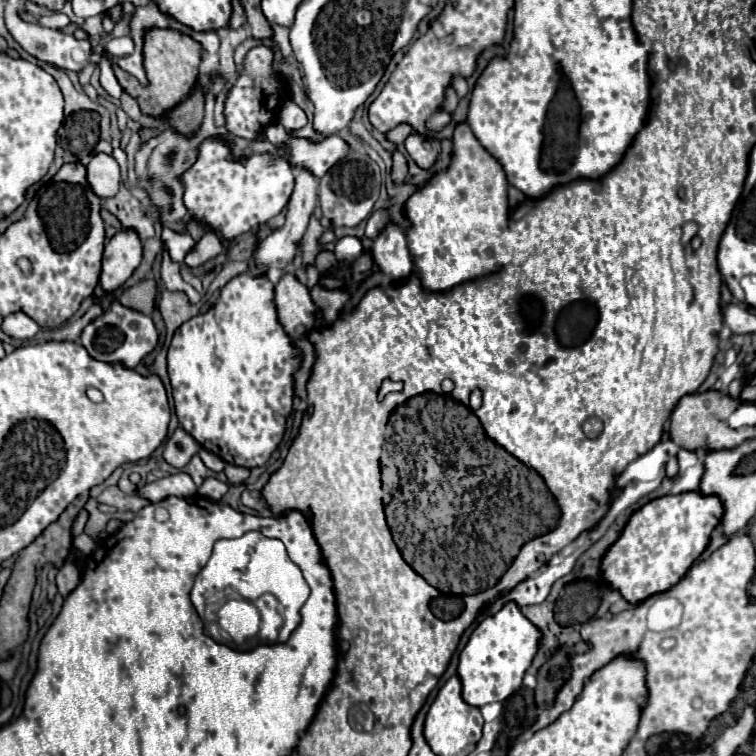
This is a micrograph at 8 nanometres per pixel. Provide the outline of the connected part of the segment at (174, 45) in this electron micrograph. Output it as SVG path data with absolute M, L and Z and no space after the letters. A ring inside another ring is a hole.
M149 28L145 30L145 38L143 38L143 66L149 84L135 88L133 92L129 90L127 94L131 94L139 102L143 114L157 118L191 92L199 74L197 72L199 60L201 60L201 44L195 42L191 36L185 36L179 30L171 30L171 28ZM153 46L161 50L153 50Z

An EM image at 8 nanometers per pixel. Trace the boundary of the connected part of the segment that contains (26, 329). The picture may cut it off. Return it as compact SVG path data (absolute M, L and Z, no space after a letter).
M15 312L9 314L7 318L3 318L1 330L11 336L11 338L21 338L21 340L29 340L39 332L39 326L35 320L31 320L27 314L23 312Z

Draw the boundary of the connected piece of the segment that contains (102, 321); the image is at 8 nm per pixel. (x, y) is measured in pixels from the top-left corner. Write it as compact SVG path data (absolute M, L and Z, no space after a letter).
M113 300L109 310L99 318L89 322L81 332L81 344L87 348L89 356L101 362L121 362L127 368L135 368L145 354L149 354L157 344L157 330L149 316L123 306L119 300Z

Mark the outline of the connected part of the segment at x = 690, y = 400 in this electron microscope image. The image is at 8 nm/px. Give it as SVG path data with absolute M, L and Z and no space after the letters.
M709 390L705 394L683 396L671 414L671 430L669 430L671 440L677 446L687 448L687 450L697 450L701 446L705 446L709 450L721 450L721 448L735 448L743 440L755 438L753 436L755 428L739 428L739 430L729 428L727 420L733 414L735 404L737 404L737 400L731 400L727 394L719 394L715 390Z

